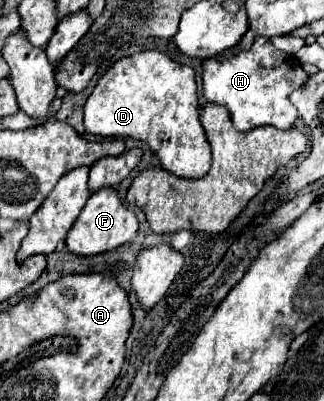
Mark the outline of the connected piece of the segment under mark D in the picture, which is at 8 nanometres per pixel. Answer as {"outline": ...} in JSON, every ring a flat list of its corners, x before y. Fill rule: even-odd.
{"outline":[[145,50,125,56,99,78,97,86,85,102,85,130,89,134,105,138,137,138,147,142,159,156,161,166,181,178,201,178,211,168,211,146,199,122,195,70,191,66,173,62,167,54,157,50]]}

